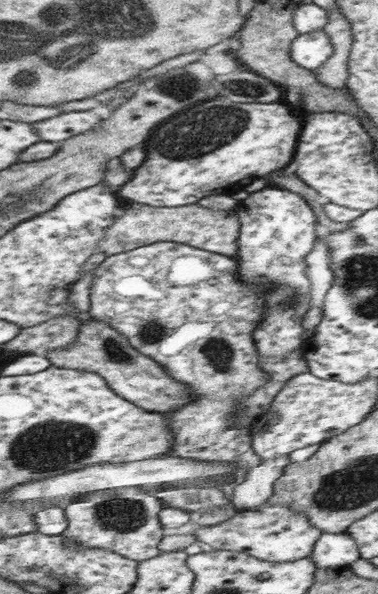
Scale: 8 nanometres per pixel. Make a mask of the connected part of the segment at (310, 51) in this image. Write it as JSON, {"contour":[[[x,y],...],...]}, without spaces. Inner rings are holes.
{"contour":[[[321,29],[319,32],[299,34],[291,45],[291,60],[309,72],[315,72],[321,64],[326,63],[332,53],[329,36],[325,36]]]}

